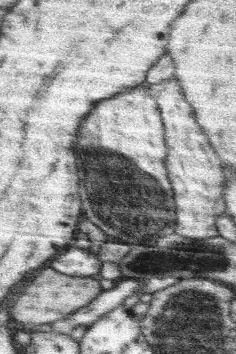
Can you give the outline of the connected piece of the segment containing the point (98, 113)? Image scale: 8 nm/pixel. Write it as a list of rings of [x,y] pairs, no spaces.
[[[135,87],[117,97],[99,101],[95,109],[83,119],[75,143],[77,175],[79,175],[79,195],[84,219],[94,223],[109,239],[131,245],[151,245],[176,228],[176,205],[173,189],[167,179],[167,145],[163,139],[163,123],[159,117],[157,103],[147,93],[145,87]]]

